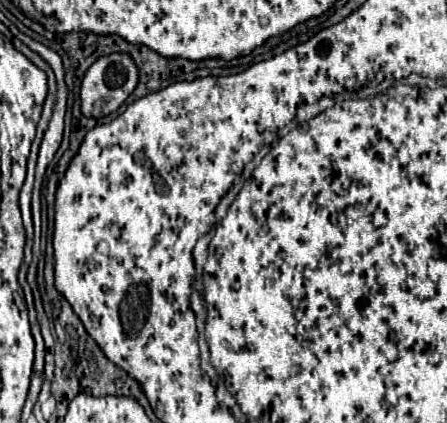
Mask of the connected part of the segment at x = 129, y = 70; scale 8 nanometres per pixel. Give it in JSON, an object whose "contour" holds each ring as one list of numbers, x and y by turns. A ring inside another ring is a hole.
{"contour":[[110,53,92,63,82,79,80,99,82,113,92,117,94,105,98,99,110,97,102,107,102,115,114,113,138,85,138,67,132,55,128,53]]}

